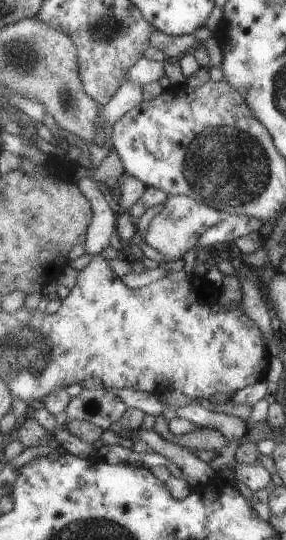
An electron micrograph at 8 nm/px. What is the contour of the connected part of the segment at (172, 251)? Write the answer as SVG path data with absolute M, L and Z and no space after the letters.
M167 195L164 208L150 220L142 241L159 252L159 258L164 257L175 261L189 249L192 249L200 235L220 222L220 219L224 216L226 214L214 210L210 208L210 205L202 204L189 196Z

